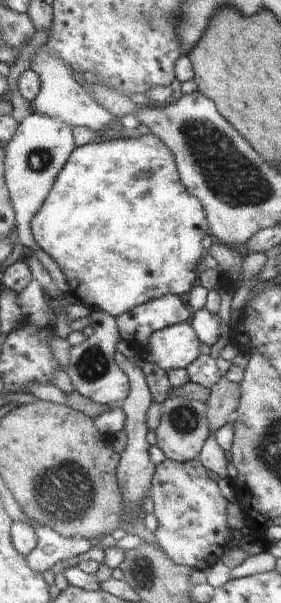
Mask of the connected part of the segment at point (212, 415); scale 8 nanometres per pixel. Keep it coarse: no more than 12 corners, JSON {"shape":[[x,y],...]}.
{"shape":[[226,379],[207,403],[211,433],[232,421],[241,385]]}

